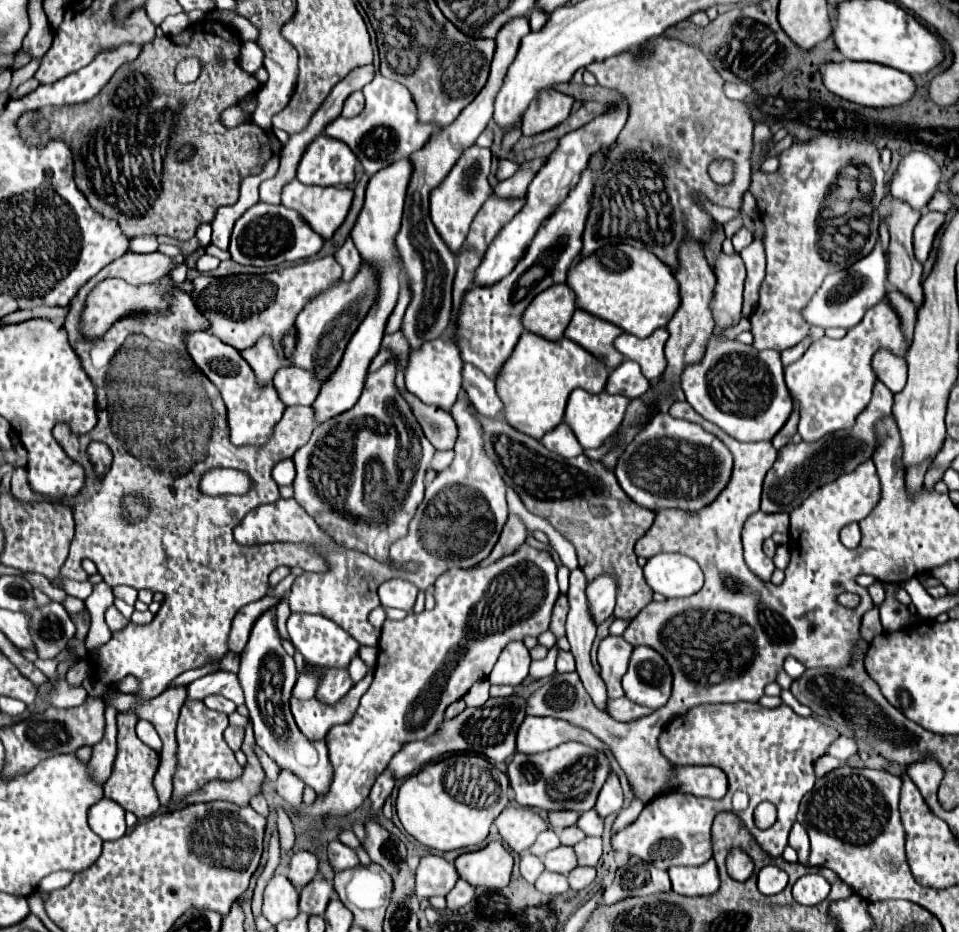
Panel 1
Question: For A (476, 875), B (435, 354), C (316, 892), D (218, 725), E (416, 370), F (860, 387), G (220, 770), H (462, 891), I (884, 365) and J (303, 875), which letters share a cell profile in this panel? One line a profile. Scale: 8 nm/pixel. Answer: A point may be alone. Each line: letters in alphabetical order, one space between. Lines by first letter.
A
B E
C
D G
F
H
I
J

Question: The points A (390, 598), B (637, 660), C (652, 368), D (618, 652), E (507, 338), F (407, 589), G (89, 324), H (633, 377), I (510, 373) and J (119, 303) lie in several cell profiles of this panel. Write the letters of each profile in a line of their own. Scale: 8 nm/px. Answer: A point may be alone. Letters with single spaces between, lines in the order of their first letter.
A F
B
C
D
E
G J
H
I

